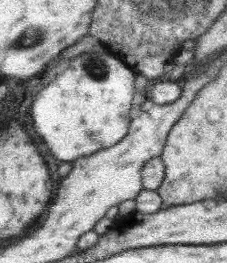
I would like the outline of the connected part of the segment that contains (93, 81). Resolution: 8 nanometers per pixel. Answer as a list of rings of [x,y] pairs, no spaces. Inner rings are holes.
[[[88,51],[68,60],[68,66],[45,87],[35,86],[39,94],[29,104],[33,106],[30,114],[33,114],[35,132],[51,156],[71,162],[119,142],[129,125],[135,75],[116,56]]]

